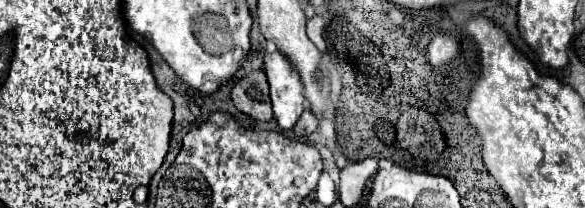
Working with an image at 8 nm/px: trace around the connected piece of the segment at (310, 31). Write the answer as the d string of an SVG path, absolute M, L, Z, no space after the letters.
M313 16L309 22L307 22L307 36L311 38L311 42L321 50L325 52L325 28L327 28L327 20L323 16Z

